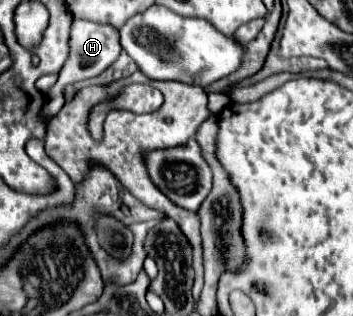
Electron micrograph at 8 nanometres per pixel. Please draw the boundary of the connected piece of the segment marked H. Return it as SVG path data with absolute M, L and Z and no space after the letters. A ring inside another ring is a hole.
M73 19L71 21L69 47L71 47L71 51L69 51L69 57L67 57L65 65L59 71L59 79L51 87L51 91L47 93L47 101L43 105L43 115L45 117L55 116L61 111L61 107L65 103L63 89L67 85L77 83L77 81L85 81L85 79L93 79L93 77L101 75L105 69L109 69L117 61L117 57L121 53L117 29L111 27L111 25L99 25L99 23L93 23L93 21L87 21L87 19Z

